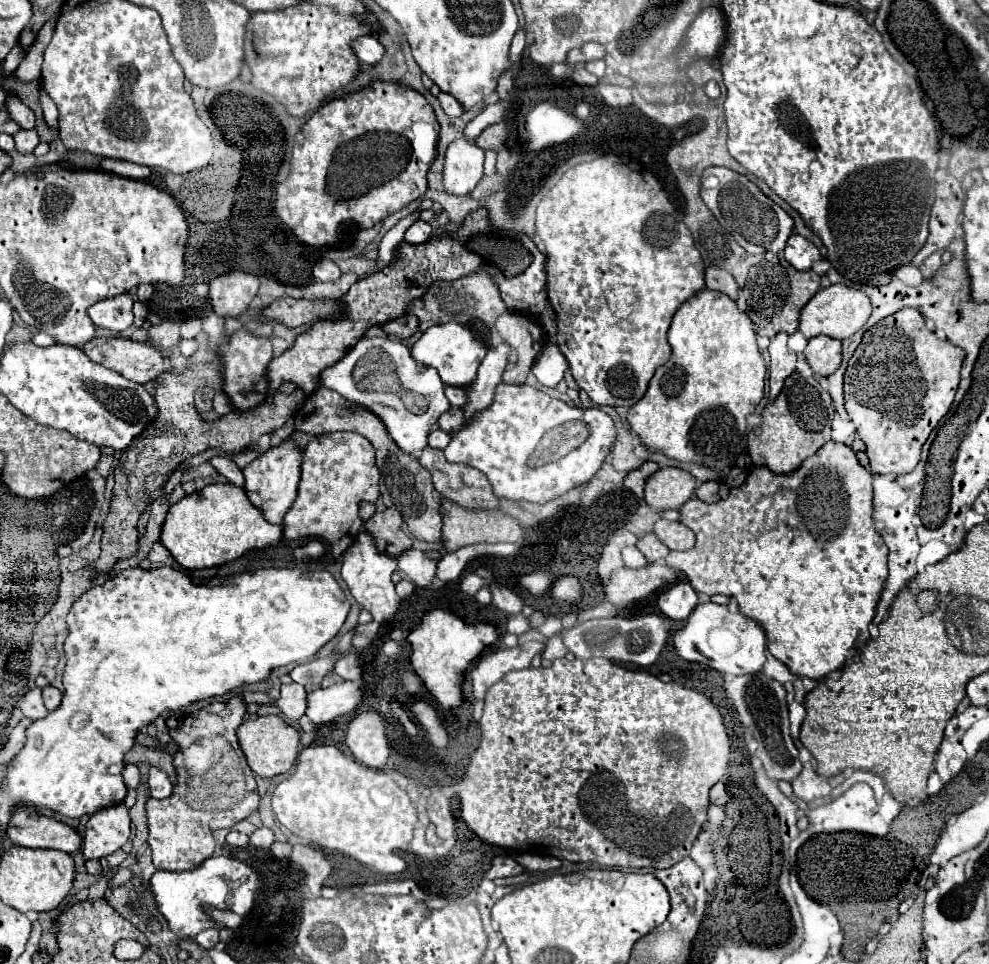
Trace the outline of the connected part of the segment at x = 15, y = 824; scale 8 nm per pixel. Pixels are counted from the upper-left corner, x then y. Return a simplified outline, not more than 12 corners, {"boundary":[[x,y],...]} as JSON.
{"boundary":[[34,808],[14,810],[8,838],[14,846],[74,854],[82,838]]}

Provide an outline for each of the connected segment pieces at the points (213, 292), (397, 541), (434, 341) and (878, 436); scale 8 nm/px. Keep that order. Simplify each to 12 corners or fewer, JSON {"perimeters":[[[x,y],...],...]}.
{"perimeters":[[[226,272],[210,282],[216,314],[240,318],[258,292],[258,276]],[[396,508],[376,512],[364,520],[374,540],[386,544],[384,552],[398,558],[412,546],[402,532]],[[430,326],[410,348],[444,384],[474,380],[486,346],[468,326]],[[916,308],[868,328],[844,406],[874,474],[908,474],[964,350]]]}

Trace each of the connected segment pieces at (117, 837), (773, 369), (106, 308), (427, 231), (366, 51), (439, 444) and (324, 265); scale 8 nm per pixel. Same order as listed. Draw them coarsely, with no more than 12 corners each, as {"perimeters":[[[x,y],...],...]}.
{"perimeters":[[[124,804],[86,822],[84,858],[104,858],[130,838]],[[788,334],[770,340],[770,400],[796,370],[796,354],[788,350]],[[118,294],[88,308],[100,328],[132,326],[132,296]],[[416,220],[404,234],[410,244],[424,244],[432,236],[430,222]],[[360,36],[350,48],[364,64],[380,62],[384,46],[374,36]],[[434,430],[428,436],[428,446],[444,450],[452,434]],[[320,260],[312,274],[316,280],[338,280],[340,268],[332,260]]]}

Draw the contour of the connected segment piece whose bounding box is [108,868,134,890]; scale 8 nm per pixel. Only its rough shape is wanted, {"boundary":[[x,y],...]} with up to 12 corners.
{"boundary":[[130,868],[120,870],[108,880],[108,888],[124,886],[132,880]]}

